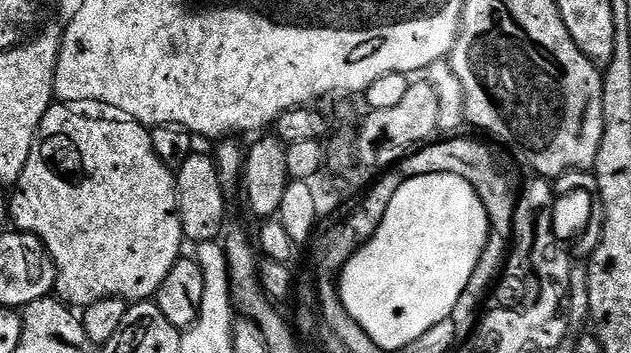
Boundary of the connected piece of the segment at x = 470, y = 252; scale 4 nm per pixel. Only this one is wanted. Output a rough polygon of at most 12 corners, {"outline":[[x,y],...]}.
{"outline":[[463,173],[407,178],[364,266],[384,326],[440,322],[488,245]]}

